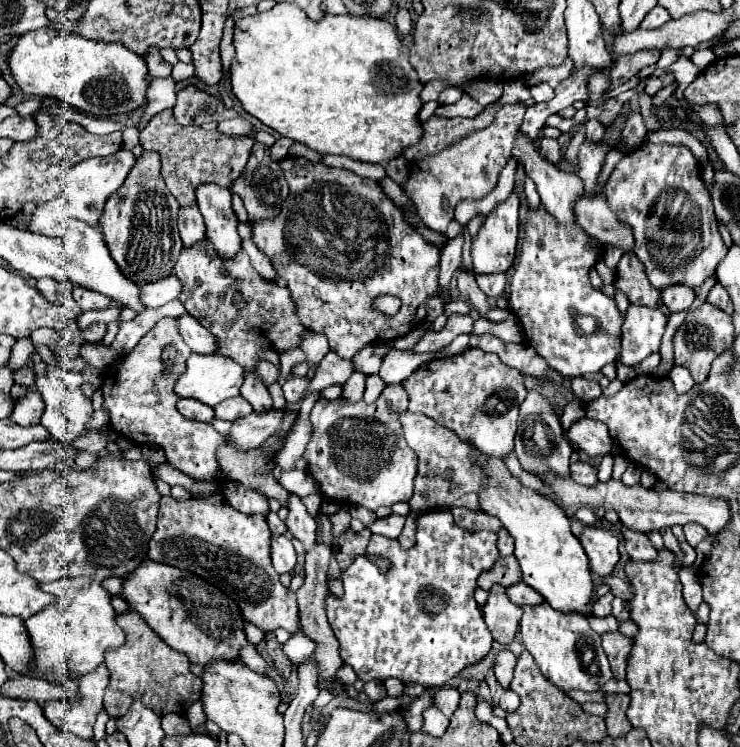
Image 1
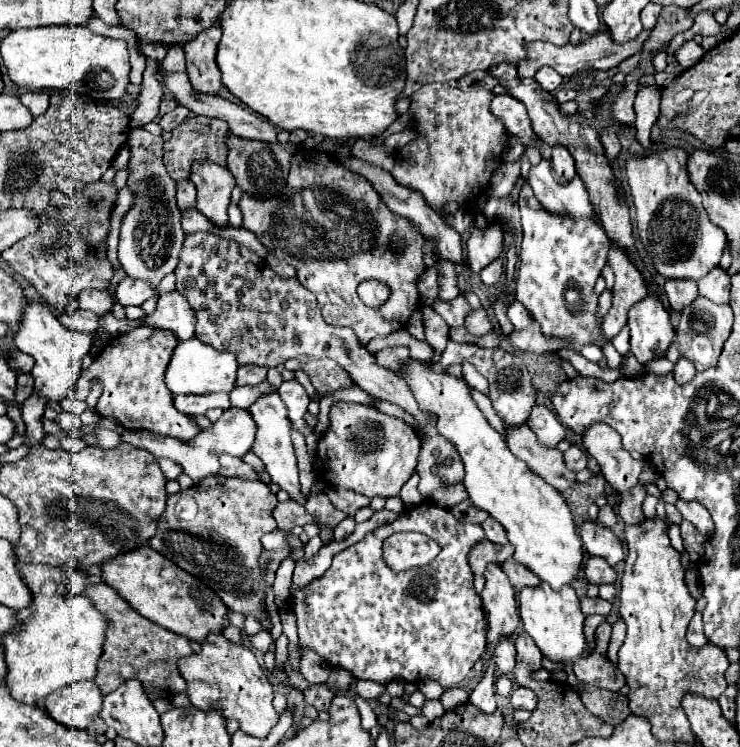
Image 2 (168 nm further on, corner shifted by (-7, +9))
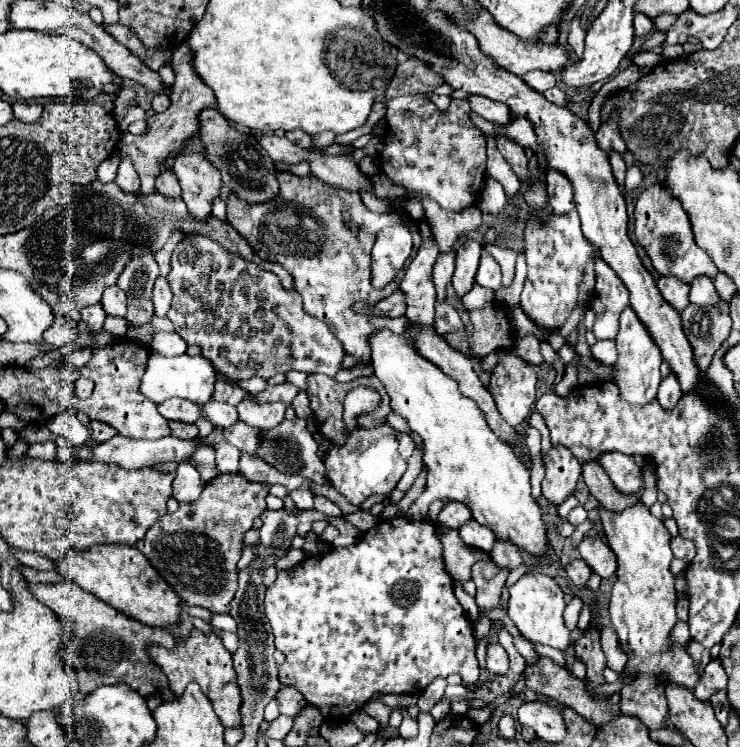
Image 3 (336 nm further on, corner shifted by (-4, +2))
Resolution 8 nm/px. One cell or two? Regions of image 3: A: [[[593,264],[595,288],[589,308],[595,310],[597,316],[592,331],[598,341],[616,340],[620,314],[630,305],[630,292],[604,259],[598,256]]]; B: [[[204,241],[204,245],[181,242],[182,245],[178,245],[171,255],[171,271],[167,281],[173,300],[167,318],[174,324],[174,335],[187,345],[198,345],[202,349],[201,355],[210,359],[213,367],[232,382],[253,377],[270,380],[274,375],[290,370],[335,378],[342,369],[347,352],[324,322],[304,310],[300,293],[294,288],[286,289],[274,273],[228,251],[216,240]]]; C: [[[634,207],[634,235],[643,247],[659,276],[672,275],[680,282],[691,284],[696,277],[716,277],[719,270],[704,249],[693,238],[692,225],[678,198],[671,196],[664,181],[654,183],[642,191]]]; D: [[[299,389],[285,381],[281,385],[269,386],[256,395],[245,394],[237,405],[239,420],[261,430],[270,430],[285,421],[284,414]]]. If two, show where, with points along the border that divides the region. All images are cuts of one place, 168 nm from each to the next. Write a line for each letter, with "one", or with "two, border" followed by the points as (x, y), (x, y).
A: one
B: one
C: one
D: two, border (253, 395), (252, 397), (260, 403), (279, 400), (288, 405)

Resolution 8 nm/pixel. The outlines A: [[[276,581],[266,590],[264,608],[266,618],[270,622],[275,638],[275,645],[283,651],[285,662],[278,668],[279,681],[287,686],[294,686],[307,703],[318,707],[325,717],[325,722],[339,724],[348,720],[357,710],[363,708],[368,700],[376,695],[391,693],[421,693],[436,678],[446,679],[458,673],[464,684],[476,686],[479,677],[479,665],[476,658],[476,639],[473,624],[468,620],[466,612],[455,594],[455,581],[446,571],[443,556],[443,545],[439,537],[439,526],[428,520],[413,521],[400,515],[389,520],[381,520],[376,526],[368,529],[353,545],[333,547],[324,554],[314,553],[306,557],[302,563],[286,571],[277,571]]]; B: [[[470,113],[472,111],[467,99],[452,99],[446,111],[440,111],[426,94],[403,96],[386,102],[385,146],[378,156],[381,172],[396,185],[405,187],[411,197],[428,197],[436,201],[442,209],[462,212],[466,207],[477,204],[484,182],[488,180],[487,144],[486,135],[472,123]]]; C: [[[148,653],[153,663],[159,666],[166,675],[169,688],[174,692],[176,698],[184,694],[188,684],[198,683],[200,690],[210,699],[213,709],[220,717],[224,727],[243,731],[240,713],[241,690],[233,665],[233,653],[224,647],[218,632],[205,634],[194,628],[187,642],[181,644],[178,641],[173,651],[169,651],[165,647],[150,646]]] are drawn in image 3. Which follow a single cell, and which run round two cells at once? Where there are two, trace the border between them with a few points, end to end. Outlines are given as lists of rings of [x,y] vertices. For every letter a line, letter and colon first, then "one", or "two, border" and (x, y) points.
A: one
B: one
C: one

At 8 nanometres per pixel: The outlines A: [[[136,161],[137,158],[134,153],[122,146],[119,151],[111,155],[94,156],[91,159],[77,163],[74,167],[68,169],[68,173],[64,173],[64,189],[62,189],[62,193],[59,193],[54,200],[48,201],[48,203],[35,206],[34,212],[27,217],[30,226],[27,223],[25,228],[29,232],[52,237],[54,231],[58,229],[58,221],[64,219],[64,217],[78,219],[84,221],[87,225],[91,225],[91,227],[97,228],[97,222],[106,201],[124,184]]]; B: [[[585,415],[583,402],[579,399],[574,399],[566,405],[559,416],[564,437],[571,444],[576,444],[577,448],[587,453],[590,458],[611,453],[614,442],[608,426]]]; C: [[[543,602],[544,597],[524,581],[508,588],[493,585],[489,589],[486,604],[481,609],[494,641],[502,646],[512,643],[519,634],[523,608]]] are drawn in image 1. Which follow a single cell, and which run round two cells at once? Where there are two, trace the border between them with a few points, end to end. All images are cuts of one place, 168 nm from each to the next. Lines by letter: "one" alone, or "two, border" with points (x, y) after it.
A: one
B: two, border (584, 416), (578, 418), (568, 428), (566, 431), (567, 437)
C: two, border (506, 588), (507, 596), (513, 602), (523, 607)

